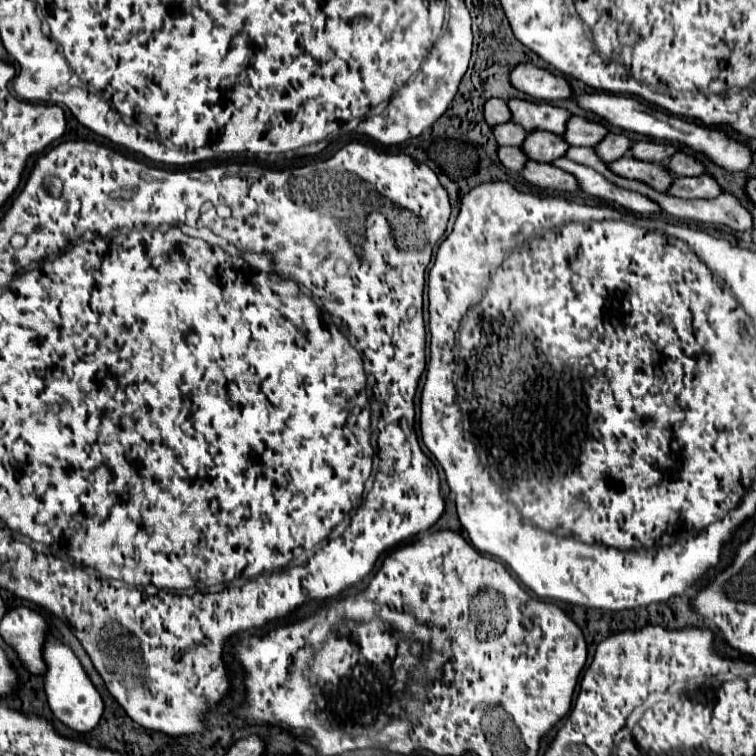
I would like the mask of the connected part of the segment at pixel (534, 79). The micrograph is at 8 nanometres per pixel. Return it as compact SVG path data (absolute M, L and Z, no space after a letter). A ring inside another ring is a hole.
M520 63L510 73L512 85L540 101L558 101L558 99L570 99L572 87L562 75L554 75L548 69L536 67L532 63Z

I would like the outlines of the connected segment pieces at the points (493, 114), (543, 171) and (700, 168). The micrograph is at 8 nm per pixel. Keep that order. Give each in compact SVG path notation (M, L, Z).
M488 99L484 105L484 119L490 127L508 123L512 119L512 113L508 109L508 103L502 99Z
M530 161L526 163L522 175L528 183L542 187L542 189L554 189L554 191L578 191L580 185L574 175L550 165L550 163L538 163Z
M686 153L674 155L674 159L670 161L668 167L670 167L670 171L674 171L676 177L680 177L680 175L690 175L690 177L694 177L694 175L706 173L704 163L698 161L694 155L686 155Z

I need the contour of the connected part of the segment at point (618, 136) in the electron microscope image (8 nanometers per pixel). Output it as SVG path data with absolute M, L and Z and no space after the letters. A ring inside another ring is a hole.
M610 133L602 143L598 143L598 155L606 159L606 163L612 163L614 159L624 157L632 147L632 141L622 133Z

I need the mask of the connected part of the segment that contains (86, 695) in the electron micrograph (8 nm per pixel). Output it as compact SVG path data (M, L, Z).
M48 637L48 641L46 641L44 659L46 659L46 665L48 665L44 687L46 687L48 703L50 703L50 709L52 709L54 717L58 717L64 725L68 725L70 729L74 729L78 733L92 731L98 725L100 717L102 717L104 703L102 703L102 697L98 695L96 687L88 679L86 671L82 669L80 661L70 651L70 647L62 645L54 637Z

